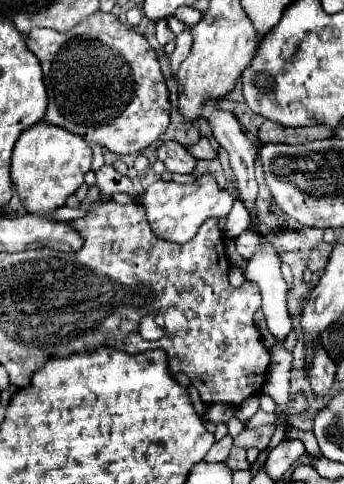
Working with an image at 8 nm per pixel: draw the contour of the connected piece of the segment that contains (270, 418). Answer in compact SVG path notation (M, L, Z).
M261 410L245 423L245 428L255 429L257 425L265 425L265 424L277 424L278 417L276 417L276 413L265 413Z

